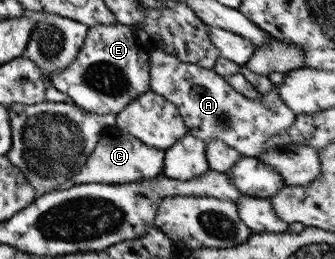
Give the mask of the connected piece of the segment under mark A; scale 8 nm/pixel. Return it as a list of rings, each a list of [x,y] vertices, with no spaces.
[[[150,47],[148,64],[150,90],[174,104],[183,119],[186,133],[205,144],[219,139],[241,156],[255,159],[269,148],[266,142],[270,136],[286,131],[294,121],[294,112],[287,108],[275,89],[261,94],[258,99],[249,100],[232,90],[212,69],[183,63],[159,48]]]

